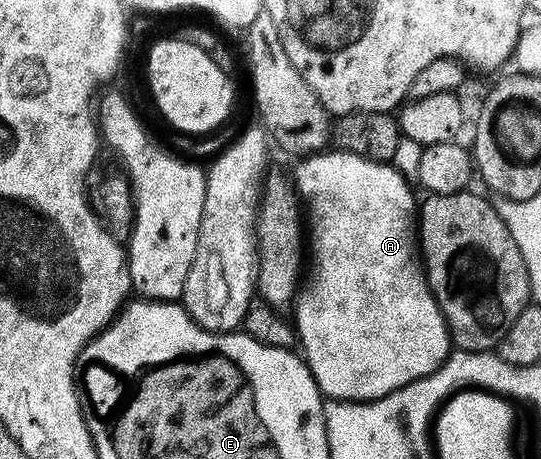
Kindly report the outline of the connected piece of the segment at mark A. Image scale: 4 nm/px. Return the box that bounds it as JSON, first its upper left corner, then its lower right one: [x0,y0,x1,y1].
[294,148,450,402]

